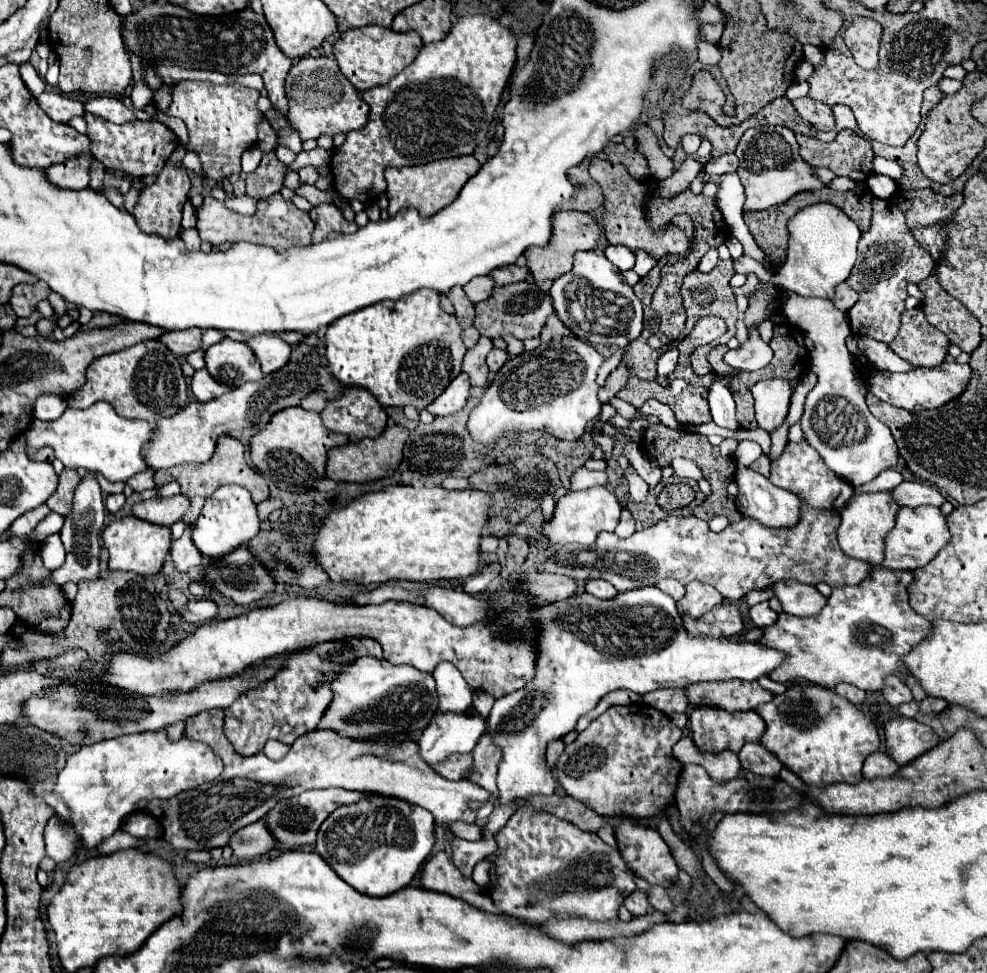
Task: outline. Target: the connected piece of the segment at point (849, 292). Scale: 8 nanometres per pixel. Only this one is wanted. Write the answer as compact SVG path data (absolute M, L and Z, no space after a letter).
M841 283L841 285L837 287L837 293L835 293L835 297L833 297L833 305L835 305L839 311L847 313L857 301L859 301L859 293L857 293L855 289L851 289L849 283Z

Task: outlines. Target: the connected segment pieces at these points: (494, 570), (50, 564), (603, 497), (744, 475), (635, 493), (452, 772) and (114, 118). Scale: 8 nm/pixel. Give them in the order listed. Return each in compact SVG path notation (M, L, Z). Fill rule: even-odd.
M497 563L487 565L487 567L481 569L481 573L473 575L473 577L469 577L465 581L463 591L469 593L469 595L481 595L481 593L485 593L495 583L497 577L499 577L499 565Z
M59 533L49 535L41 543L41 557L43 557L43 565L47 569L57 569L57 567L63 565L63 561L65 561L65 549L63 549Z
M595 485L585 491L573 491L563 495L557 501L553 517L545 523L545 533L549 537L549 543L561 543L561 545L579 543L583 547L589 547L595 543L601 531L615 531L619 523L619 513L621 505L615 499L615 495L605 485Z
M737 463L735 483L739 487L739 501L737 503L739 503L739 511L743 515L749 515L769 527L789 527L799 521L799 499L795 493L773 485L767 477L763 477L761 473L757 473L751 467L741 465L741 463Z
M629 471L629 473L625 473L625 477L627 477L627 481L629 481L629 491L631 491L631 499L633 501L645 501L645 497L647 497L647 493L649 493L649 487L647 487L647 483L637 475L637 473L633 473L633 471Z
M471 753L453 755L453 757L449 757L449 761L443 761L443 765L435 765L433 769L437 769L437 773L441 773L453 781L465 779L469 775L469 771L473 769L473 755Z
M97 97L85 103L85 111L95 113L103 119L109 119L111 123L129 123L129 121L137 121L135 113L121 101L121 99L113 99L113 97Z

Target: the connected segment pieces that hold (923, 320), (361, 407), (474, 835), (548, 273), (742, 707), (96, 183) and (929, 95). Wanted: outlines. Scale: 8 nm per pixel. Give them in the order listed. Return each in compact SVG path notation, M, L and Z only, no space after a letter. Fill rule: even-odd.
M917 307L903 313L901 329L891 347L901 359L915 367L937 367L947 357L949 339L933 327L921 307Z
M343 387L343 393L327 401L327 407L321 411L323 425L331 431L349 435L351 441L359 441L365 437L379 437L387 425L387 413L377 403L377 399L363 387Z
M453 825L453 835L467 839L467 841L479 841L481 839L481 829L477 825Z
M559 211L557 217L553 219L553 237L547 247L529 247L525 251L527 257L527 267L533 273L535 281L541 283L545 279L559 279L561 275L569 273L573 269L573 253L575 251L591 251L597 247L599 237L601 237L601 227L599 223L589 215L589 213L579 213L579 211Z
M715 681L715 683L695 683L685 687L689 705L693 707L721 707L725 711L749 711L757 705L771 701L773 695L765 691L757 681Z
M91 157L91 189L101 189L103 187L103 175L105 175L105 165Z
M937 85L929 87L929 89L925 91L925 95L923 95L923 109L921 109L921 115L925 117L925 115L929 113L929 109L931 109L931 99L941 99L941 97L943 97L943 93L941 93L941 89L939 89Z

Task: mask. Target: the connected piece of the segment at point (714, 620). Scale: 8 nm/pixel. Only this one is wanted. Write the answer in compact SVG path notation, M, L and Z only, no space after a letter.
M721 603L713 611L705 613L705 617L699 619L691 619L683 615L683 621L689 633L705 633L707 637L739 635L743 629L741 609L735 603Z

